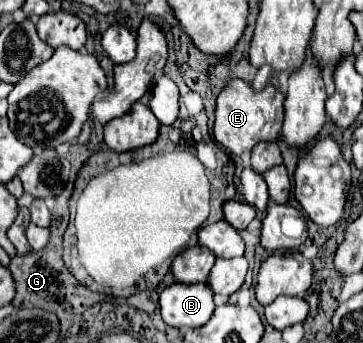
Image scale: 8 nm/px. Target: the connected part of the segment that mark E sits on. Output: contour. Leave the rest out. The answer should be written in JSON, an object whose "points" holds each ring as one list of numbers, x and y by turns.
{"points":[[232,79,216,97,216,121,214,137,234,155,250,151,258,141,276,141,284,121,284,95,274,87,266,85,254,91,250,83,242,79]]}

